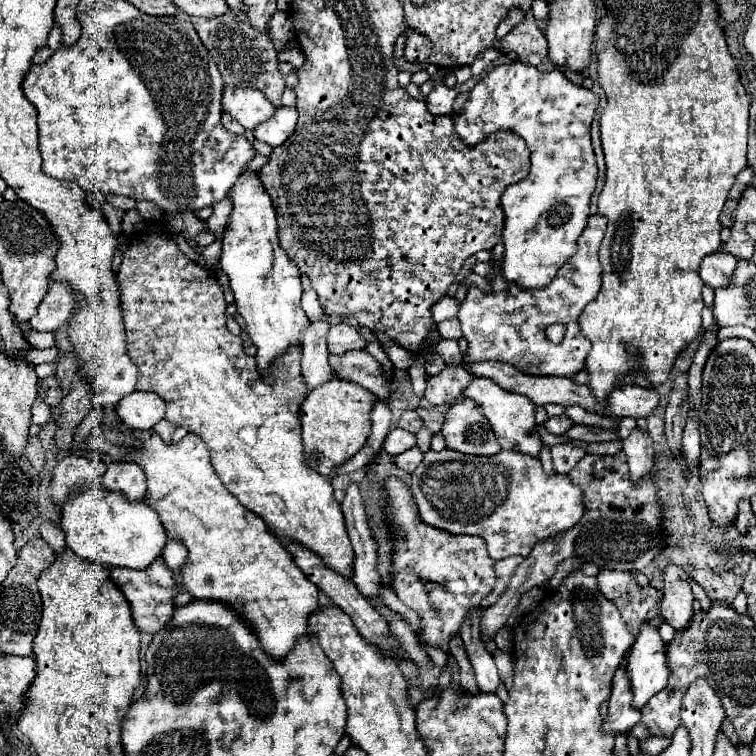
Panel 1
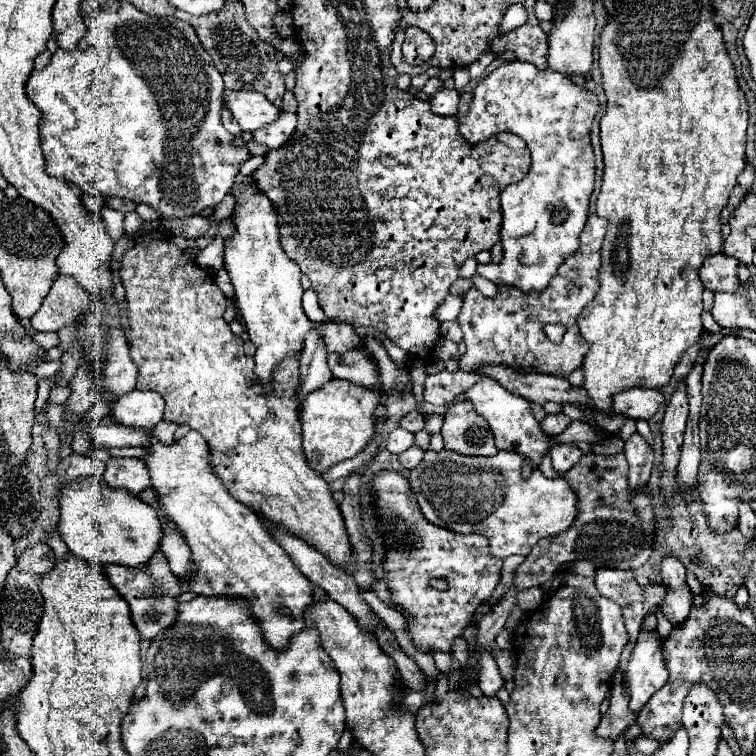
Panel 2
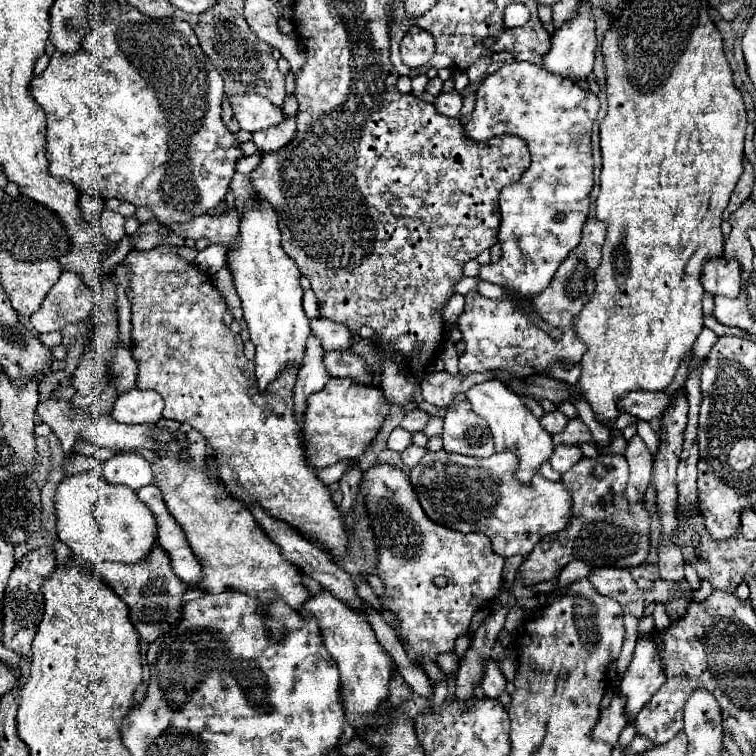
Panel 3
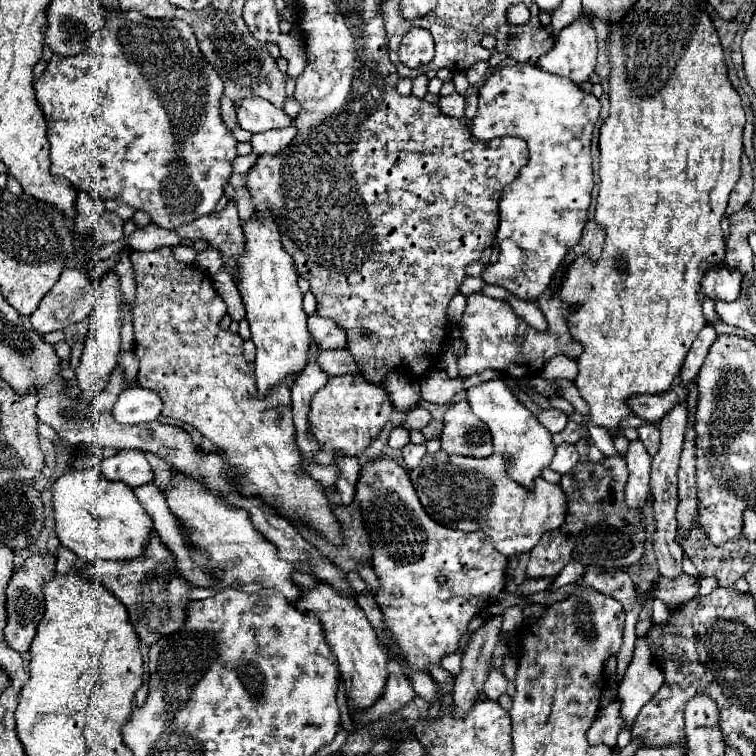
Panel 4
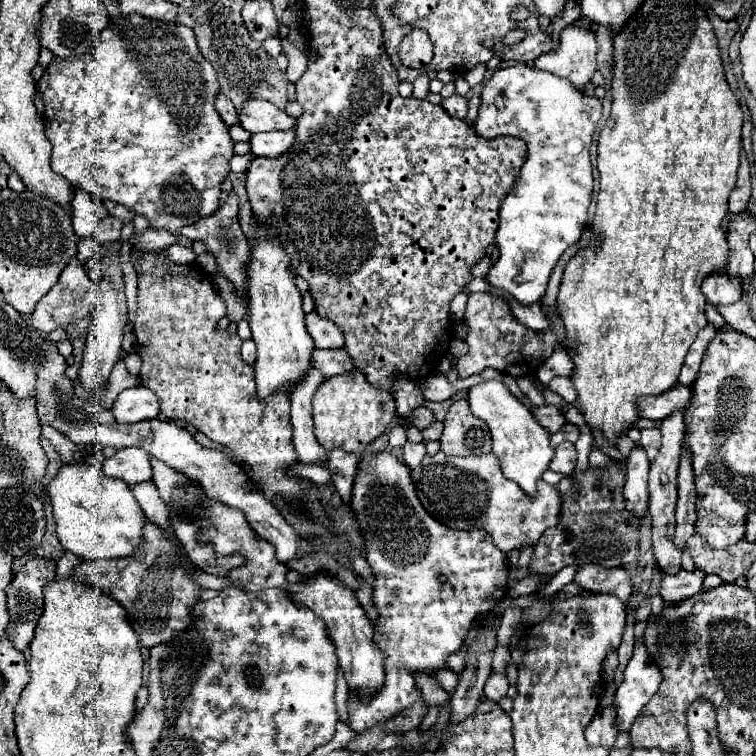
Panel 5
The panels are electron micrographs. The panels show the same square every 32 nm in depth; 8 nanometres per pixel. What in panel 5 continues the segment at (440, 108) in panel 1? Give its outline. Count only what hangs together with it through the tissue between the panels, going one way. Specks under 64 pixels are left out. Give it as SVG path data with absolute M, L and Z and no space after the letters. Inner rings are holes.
M454 94L454 96L442 100L442 108L444 108L450 116L464 120L466 114L468 114L468 100L462 98L462 96L458 96L458 94Z

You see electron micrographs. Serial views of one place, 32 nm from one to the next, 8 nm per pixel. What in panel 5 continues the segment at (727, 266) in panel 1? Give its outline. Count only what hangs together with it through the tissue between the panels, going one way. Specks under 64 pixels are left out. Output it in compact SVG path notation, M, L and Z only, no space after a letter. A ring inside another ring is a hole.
M712 272L710 276L704 278L702 292L704 292L706 300L714 306L732 304L732 302L740 300L740 292L742 292L740 278L730 276L726 272Z

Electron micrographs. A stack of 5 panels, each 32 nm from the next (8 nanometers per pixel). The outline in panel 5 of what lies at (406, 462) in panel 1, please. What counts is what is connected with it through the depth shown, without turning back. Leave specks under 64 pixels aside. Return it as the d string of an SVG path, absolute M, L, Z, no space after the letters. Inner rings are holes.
M406 442L402 450L404 450L404 464L406 464L408 468L416 468L416 466L420 466L420 462L422 462L422 458L424 458L424 454L426 454L426 446L424 446L424 442L420 442L420 444Z

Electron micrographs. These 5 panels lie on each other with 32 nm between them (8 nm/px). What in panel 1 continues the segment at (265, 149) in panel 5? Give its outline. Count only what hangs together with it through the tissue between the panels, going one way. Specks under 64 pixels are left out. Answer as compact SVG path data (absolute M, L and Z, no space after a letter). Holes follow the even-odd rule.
M278 106L274 114L254 130L254 138L270 146L280 146L294 132L296 120L298 120L298 110L294 106L290 108Z

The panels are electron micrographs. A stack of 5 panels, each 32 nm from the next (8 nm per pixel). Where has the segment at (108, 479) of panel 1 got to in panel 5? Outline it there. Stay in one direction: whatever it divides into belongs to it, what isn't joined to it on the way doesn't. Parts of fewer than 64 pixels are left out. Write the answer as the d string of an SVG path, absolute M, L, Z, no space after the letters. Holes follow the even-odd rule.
M122 448L112 458L104 460L104 474L110 478L120 478L128 486L148 482L152 480L148 452L142 448Z

